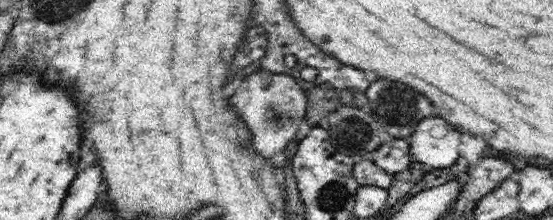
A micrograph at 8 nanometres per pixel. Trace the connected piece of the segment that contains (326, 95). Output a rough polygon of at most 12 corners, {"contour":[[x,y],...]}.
{"contour":[[330,84],[305,92],[305,121],[326,122],[338,105],[338,92]]}

